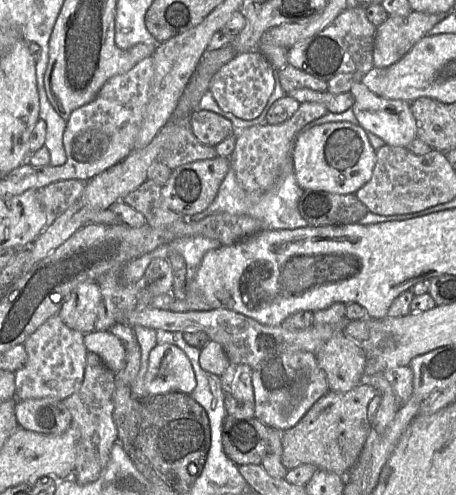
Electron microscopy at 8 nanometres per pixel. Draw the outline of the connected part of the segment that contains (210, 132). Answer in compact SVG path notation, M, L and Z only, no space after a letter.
M195 109L190 114L190 125L201 143L213 147L236 132L229 119L209 110Z

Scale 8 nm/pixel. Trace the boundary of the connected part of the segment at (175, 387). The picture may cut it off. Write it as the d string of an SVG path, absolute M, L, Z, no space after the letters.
M157 344L149 354L144 388L148 396L181 392L191 394L197 385L190 360L173 344Z

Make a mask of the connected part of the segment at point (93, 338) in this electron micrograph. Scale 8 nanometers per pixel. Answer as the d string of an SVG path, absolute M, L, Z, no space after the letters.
M94 330L84 334L84 345L87 351L97 354L114 373L119 371L126 349L120 339L109 330Z

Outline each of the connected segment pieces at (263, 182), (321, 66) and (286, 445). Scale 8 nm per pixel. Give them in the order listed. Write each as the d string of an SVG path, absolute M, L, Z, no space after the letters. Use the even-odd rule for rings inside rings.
M300 103L291 118L277 125L267 122L238 131L236 144L229 157L236 179L246 192L263 193L275 183L290 157L293 160L293 145L299 133L310 122L319 119L329 111L323 104Z
M349 5L323 30L288 50L288 64L314 77L328 81L342 73L364 77L373 67L376 26L365 14L365 6Z
M364 380L347 392L329 390L319 398L299 422L281 432L282 464L287 470L302 464L314 464L318 469L334 472L345 478L356 464L372 428L368 405L378 391Z

